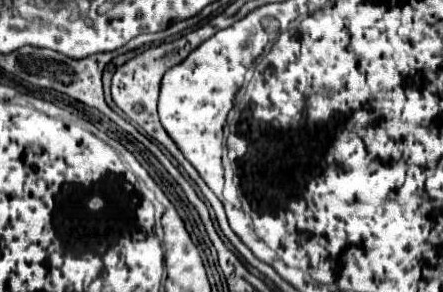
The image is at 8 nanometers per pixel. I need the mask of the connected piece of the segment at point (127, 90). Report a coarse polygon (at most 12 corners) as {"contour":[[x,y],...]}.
{"contour":[[197,29],[143,51],[115,71],[111,97],[133,125],[161,143],[207,191],[199,173],[157,119],[157,95],[167,69],[191,53]]}

